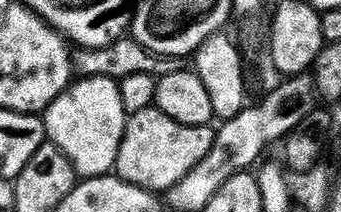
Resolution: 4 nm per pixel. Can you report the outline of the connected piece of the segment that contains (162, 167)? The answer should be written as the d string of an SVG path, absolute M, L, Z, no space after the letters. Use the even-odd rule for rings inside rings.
M157 108L136 112L129 115L124 140L120 144L120 152L114 170L118 177L130 185L136 185L140 189L151 192L168 192L180 180L184 180L184 176L188 176L188 172L192 172L192 168L196 168L196 164L200 164L200 160L204 160L204 156L208 156L208 152L212 152L215 133L213 125L189 126L188 124L180 124Z

